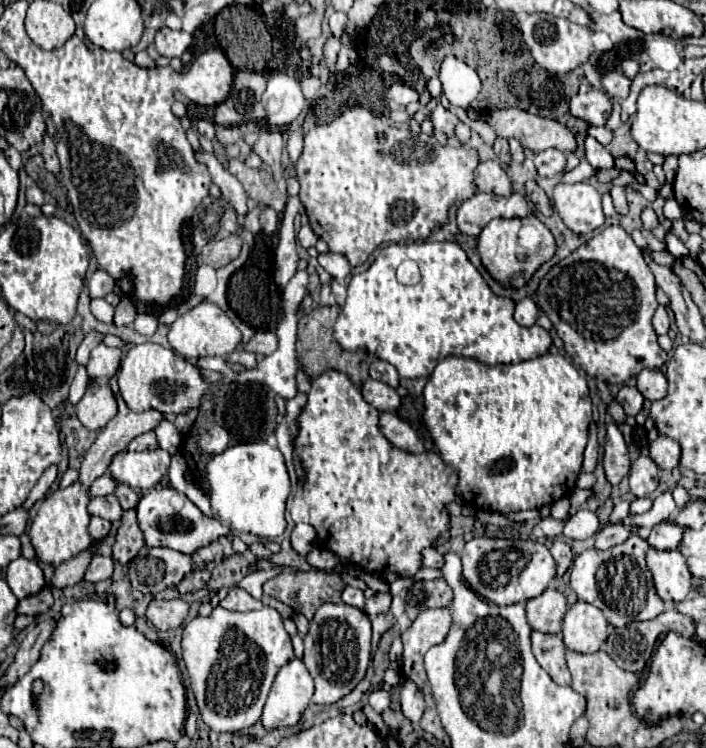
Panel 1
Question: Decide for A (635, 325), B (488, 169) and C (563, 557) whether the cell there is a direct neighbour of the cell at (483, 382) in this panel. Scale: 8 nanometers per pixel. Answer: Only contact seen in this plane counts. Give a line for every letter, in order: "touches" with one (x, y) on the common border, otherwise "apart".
A: touches (576, 365)
B: apart
C: apart

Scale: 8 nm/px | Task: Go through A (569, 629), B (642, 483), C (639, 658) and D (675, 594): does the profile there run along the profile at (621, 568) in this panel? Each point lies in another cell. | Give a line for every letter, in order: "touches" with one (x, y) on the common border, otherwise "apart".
A: touches (599, 609)
B: apart
C: touches (640, 620)
D: touches (652, 579)

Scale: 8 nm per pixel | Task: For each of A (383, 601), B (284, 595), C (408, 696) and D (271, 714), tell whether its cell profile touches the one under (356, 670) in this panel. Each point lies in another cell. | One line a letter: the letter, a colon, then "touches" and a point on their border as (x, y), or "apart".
A: touches (366, 614)
B: touches (321, 605)
C: apart
D: touches (311, 677)

